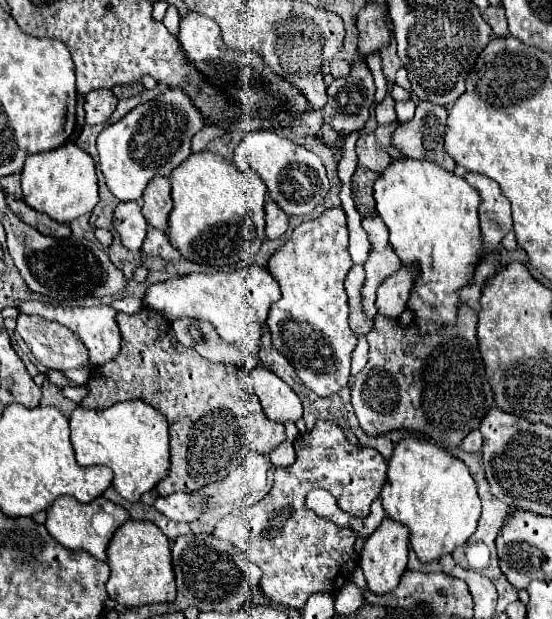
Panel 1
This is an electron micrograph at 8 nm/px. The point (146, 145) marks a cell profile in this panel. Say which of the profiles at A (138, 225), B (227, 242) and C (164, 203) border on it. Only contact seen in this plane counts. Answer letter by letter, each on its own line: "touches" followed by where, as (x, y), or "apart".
A: touches (129, 200)
B: touches (179, 163)
C: touches (150, 182)

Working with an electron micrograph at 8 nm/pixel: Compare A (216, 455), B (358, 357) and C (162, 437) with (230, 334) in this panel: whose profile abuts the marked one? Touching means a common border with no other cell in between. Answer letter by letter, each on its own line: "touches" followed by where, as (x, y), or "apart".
A: touches (158, 312)
B: apart
C: apart

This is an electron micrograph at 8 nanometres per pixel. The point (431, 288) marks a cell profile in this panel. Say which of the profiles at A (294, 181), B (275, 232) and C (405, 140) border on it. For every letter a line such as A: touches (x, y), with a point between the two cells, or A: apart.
A: apart
B: apart
C: touches (428, 161)

